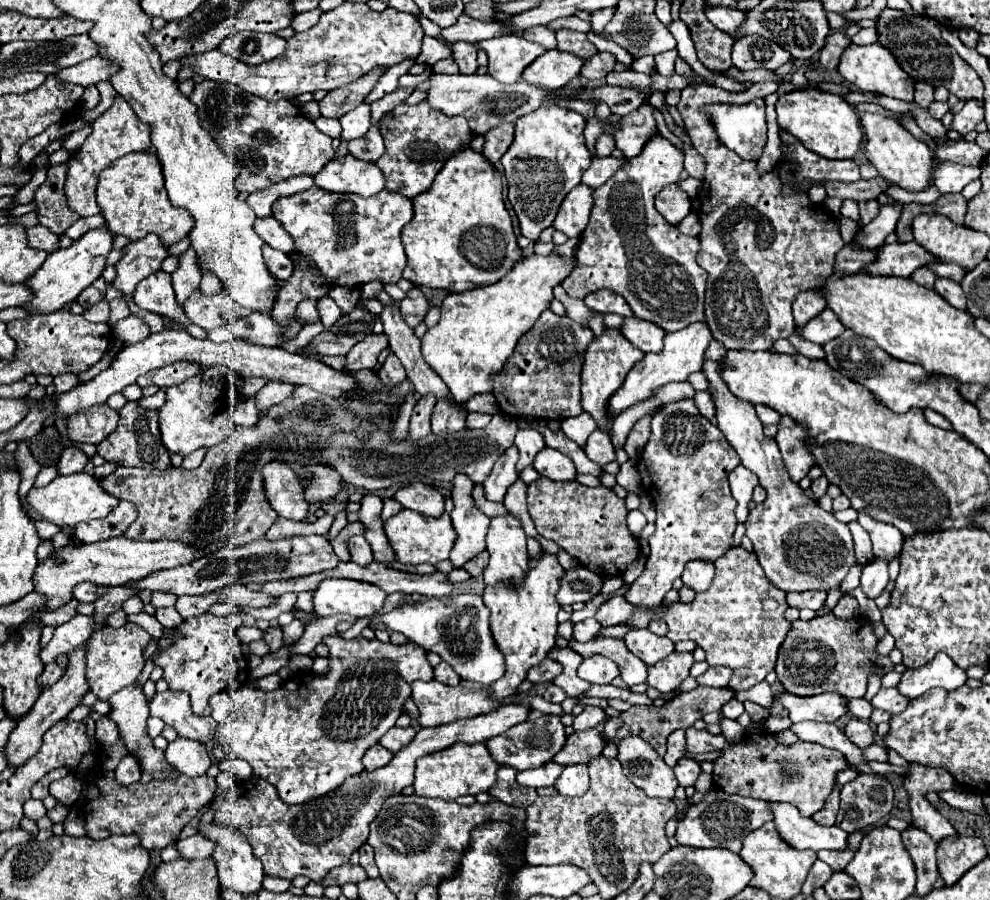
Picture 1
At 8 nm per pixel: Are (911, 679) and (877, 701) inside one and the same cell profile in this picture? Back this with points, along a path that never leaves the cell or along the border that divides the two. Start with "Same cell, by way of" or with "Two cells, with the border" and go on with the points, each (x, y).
Two cells, with the border (896, 687), (897, 691), (900, 692), (901, 695), (906, 696), (906, 698), (909, 698), (909, 700)

